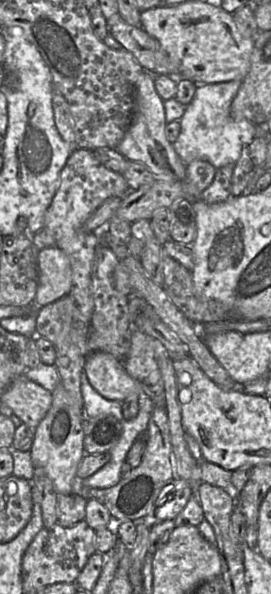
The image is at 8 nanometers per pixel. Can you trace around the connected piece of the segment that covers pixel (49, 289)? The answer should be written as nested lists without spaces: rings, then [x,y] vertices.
[[[57,247],[38,252],[37,291],[33,307],[47,306],[64,296],[72,287],[72,269],[68,256]]]

